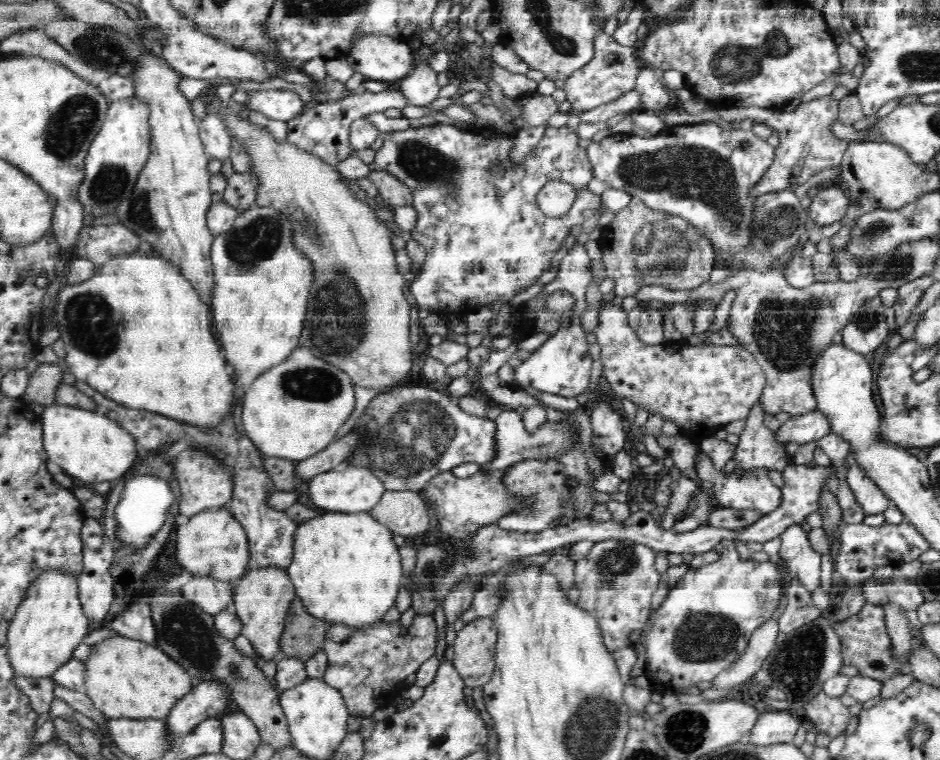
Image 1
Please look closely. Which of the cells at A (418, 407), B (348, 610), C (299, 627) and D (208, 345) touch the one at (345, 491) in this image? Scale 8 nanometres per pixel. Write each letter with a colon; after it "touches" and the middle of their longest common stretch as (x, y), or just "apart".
A: touches (371, 468)
B: touches (344, 511)
C: apart
D: apart

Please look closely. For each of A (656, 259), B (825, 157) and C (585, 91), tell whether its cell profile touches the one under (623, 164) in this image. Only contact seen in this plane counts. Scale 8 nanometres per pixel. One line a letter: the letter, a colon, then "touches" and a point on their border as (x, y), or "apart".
A: touches (661, 212)
B: touches (758, 177)
C: apart

